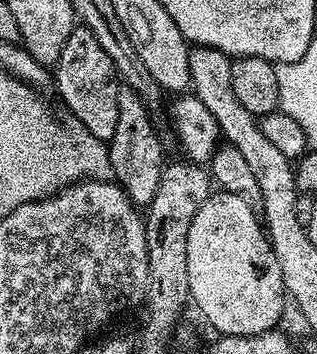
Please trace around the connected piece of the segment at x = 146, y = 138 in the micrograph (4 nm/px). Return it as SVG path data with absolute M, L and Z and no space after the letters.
M121 87L117 90L119 103L119 120L115 123L115 135L107 143L111 167L112 180L121 186L130 201L138 207L148 207L151 199L155 199L155 191L159 188L161 173L165 170L167 158L157 133L153 130L153 121L149 118L150 106L135 90Z

